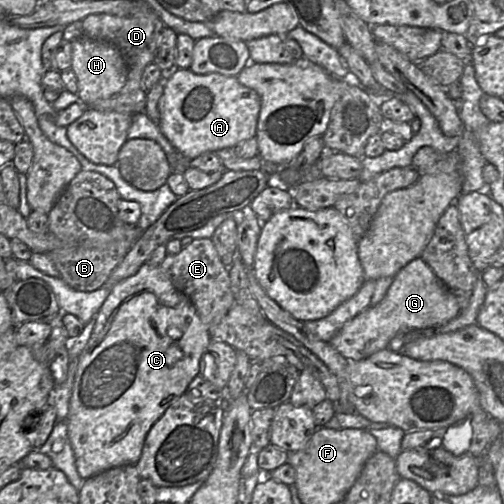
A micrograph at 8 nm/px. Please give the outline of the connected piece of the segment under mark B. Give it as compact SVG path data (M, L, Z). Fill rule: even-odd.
M82 169L64 189L49 212L48 230L60 239L76 240L78 243L75 247L44 253L59 271L60 278L71 288L82 292L92 292L104 286L114 268L122 262L141 237L143 230L139 224L127 224L120 219L118 211L120 199L115 184L109 178L98 172Z

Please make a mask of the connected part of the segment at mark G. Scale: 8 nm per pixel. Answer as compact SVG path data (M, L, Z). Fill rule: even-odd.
M421 256L410 261L393 277L391 286L380 303L370 306L348 321L330 343L346 359L360 360L387 349L390 341L398 334L444 325L459 313L456 296Z

